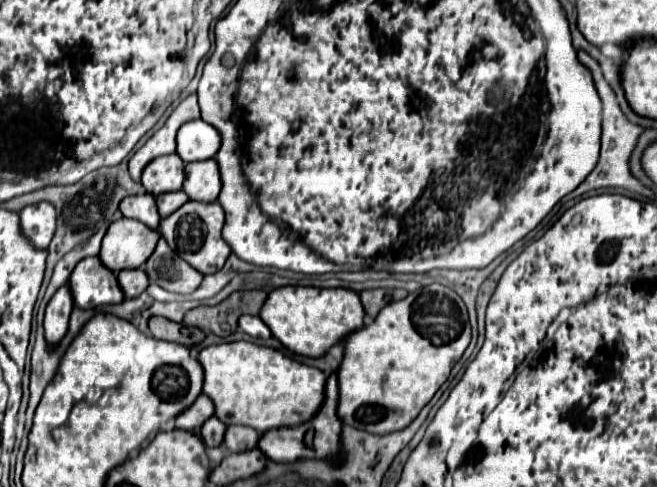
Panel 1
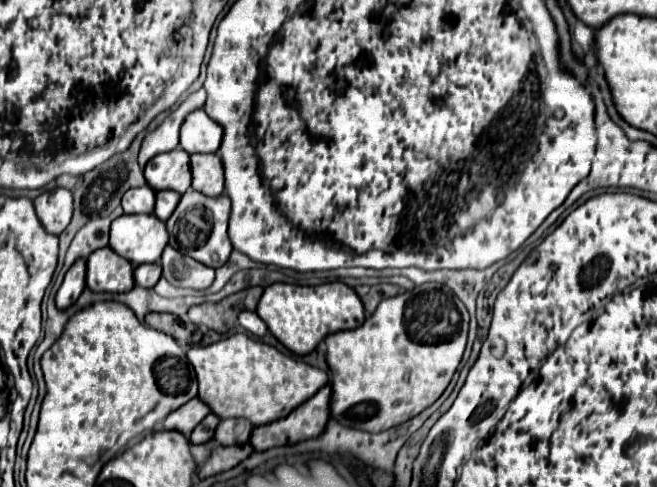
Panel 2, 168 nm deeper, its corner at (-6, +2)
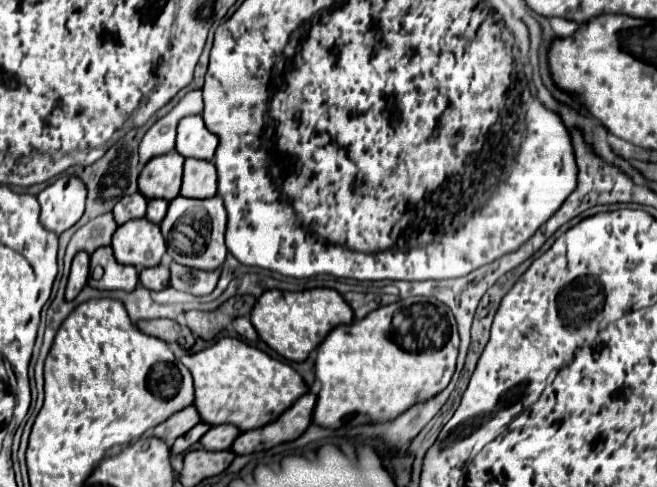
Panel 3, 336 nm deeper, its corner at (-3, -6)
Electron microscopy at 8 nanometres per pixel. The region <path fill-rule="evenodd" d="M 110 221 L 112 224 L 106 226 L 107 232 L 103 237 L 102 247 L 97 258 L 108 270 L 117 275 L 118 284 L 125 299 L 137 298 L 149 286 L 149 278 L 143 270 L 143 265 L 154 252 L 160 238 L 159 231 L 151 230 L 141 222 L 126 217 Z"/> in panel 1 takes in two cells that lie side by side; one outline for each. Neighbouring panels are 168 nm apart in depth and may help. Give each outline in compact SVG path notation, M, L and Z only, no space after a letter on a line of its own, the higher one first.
M126 217L110 221L112 224L107 224L106 226L107 232L103 237L102 247L97 258L115 275L119 274L121 270L143 267L148 257L154 252L160 238L159 231L151 230L144 224L141 224L141 222Z
M143 267L121 270L117 274L117 280L125 299L137 298L149 286L149 278Z

